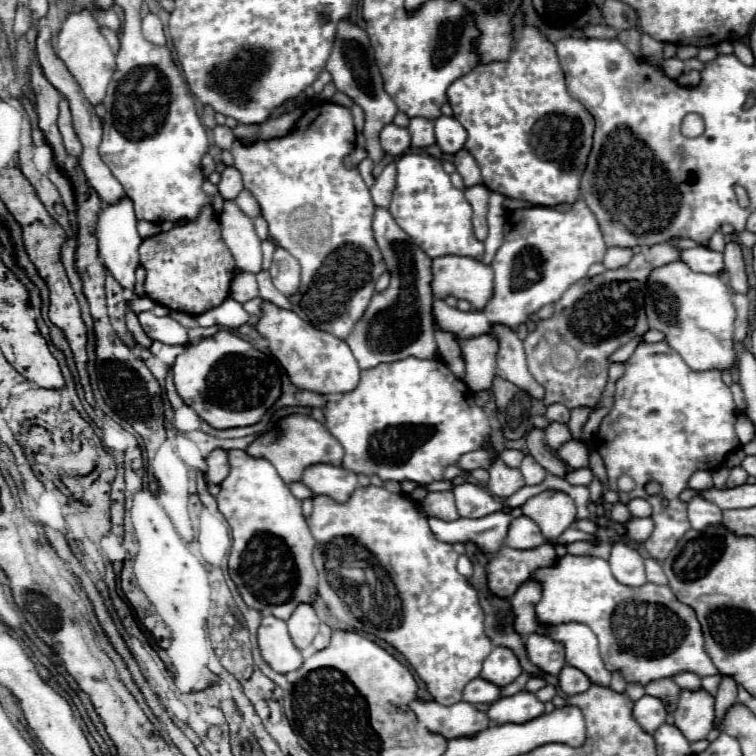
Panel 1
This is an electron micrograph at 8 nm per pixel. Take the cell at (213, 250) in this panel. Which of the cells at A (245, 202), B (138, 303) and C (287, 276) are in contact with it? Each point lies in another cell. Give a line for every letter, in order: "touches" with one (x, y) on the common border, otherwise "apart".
A: apart
B: touches (150, 298)
C: apart

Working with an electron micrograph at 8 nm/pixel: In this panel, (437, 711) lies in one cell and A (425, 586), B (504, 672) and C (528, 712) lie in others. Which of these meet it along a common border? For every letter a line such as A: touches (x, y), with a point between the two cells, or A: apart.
A: touches (445, 704)
B: apart
C: touches (488, 717)

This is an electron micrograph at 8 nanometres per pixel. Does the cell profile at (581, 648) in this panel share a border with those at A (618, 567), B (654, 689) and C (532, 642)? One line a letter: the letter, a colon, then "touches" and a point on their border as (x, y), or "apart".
A: apart
B: apart
C: touches (561, 647)

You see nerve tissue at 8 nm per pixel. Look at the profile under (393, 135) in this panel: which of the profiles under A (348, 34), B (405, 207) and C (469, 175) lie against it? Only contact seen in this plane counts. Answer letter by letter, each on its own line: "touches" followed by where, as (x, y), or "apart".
A: touches (379, 137)
B: touches (402, 154)
C: apart

